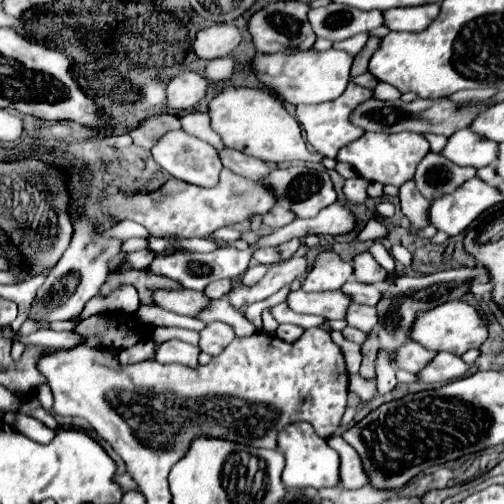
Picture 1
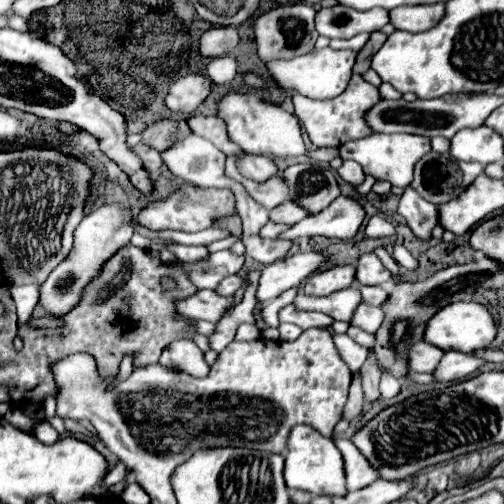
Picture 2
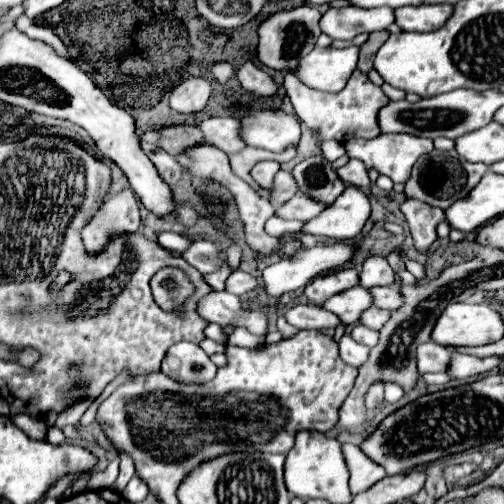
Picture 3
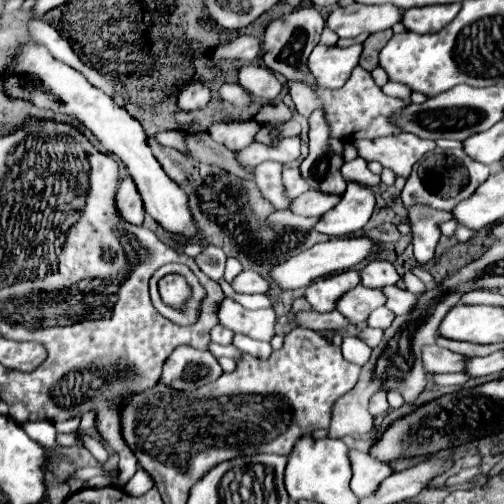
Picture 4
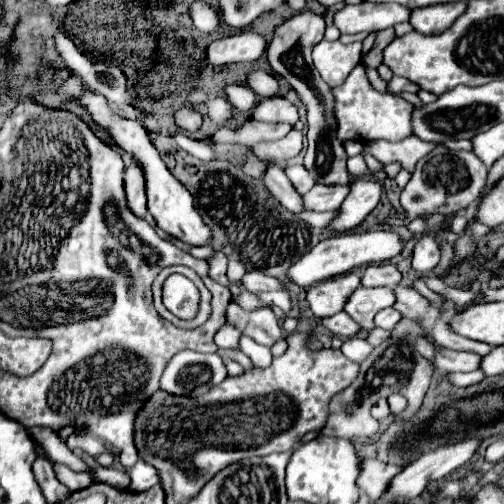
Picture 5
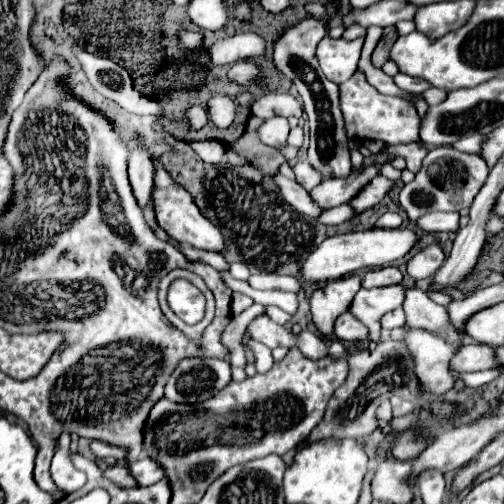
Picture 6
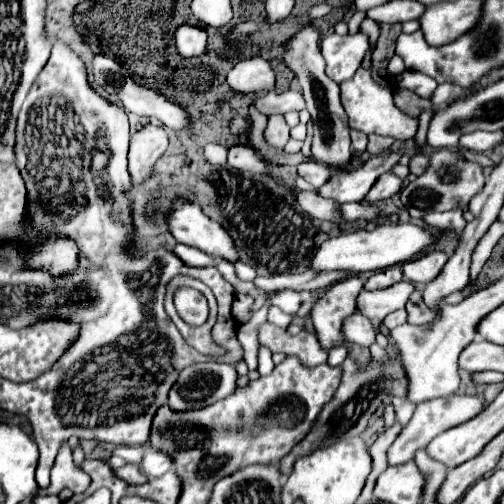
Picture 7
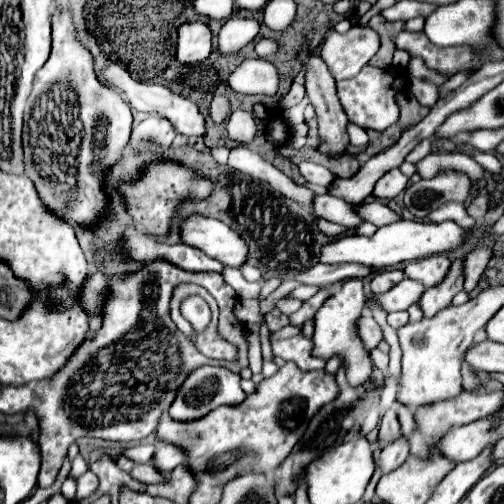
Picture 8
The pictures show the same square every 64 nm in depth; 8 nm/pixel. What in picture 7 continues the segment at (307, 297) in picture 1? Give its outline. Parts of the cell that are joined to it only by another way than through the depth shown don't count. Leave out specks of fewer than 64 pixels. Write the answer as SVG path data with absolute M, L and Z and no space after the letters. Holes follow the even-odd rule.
M402 280L394 286L388 286L384 290L362 290L360 292L358 312L362 316L366 316L372 322L372 326L376 328L376 344L378 346L384 348L388 344L388 340L382 338L382 332L380 332L380 324L382 324L384 316L388 316L394 310L404 308L404 304L408 302L412 292L414 292L414 286L406 280Z

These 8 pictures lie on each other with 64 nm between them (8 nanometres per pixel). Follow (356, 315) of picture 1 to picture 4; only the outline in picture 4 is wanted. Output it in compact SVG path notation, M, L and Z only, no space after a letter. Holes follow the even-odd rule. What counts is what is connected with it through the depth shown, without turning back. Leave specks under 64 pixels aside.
M380 306L368 316L368 326L370 328L388 328L388 324L392 324L392 320L394 320L394 312Z

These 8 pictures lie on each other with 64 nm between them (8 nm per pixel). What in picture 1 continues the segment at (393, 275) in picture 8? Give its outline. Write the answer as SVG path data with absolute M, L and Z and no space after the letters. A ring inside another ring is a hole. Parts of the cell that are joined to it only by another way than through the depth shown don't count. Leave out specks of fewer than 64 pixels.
M362 252L352 260L354 266L354 278L358 282L366 282L366 284L376 284L376 282L384 282L388 272L372 258L370 252Z

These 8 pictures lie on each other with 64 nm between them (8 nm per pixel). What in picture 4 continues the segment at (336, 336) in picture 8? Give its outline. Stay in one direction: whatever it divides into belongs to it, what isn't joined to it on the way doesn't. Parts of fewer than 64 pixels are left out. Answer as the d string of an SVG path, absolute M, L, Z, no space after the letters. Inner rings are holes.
M346 270L328 278L320 278L306 288L306 300L312 304L316 312L334 310L334 302L348 292L350 288L360 284L360 274L356 270Z

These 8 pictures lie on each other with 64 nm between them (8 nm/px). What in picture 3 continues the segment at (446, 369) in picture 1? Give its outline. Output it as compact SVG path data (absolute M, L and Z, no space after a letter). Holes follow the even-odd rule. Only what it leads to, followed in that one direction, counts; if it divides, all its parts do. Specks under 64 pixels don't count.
M452 350L446 374L452 380L464 380L464 378L470 378L470 376L478 376L478 374L486 374L490 370L496 370L498 364L500 364L498 356L476 358L476 356L468 356L468 354L460 354L460 352Z

